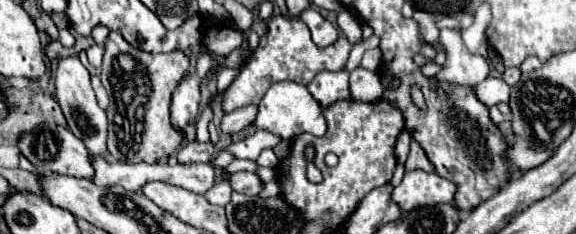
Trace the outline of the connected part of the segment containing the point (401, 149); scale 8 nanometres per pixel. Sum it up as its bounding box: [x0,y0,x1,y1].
[394,130,410,164]

